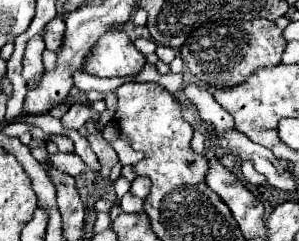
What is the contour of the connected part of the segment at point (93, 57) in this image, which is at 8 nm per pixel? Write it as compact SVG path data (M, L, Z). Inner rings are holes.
M108 28L86 56L84 72L108 78L128 76L138 74L144 64L144 54L134 48L128 34L124 34L120 28Z

